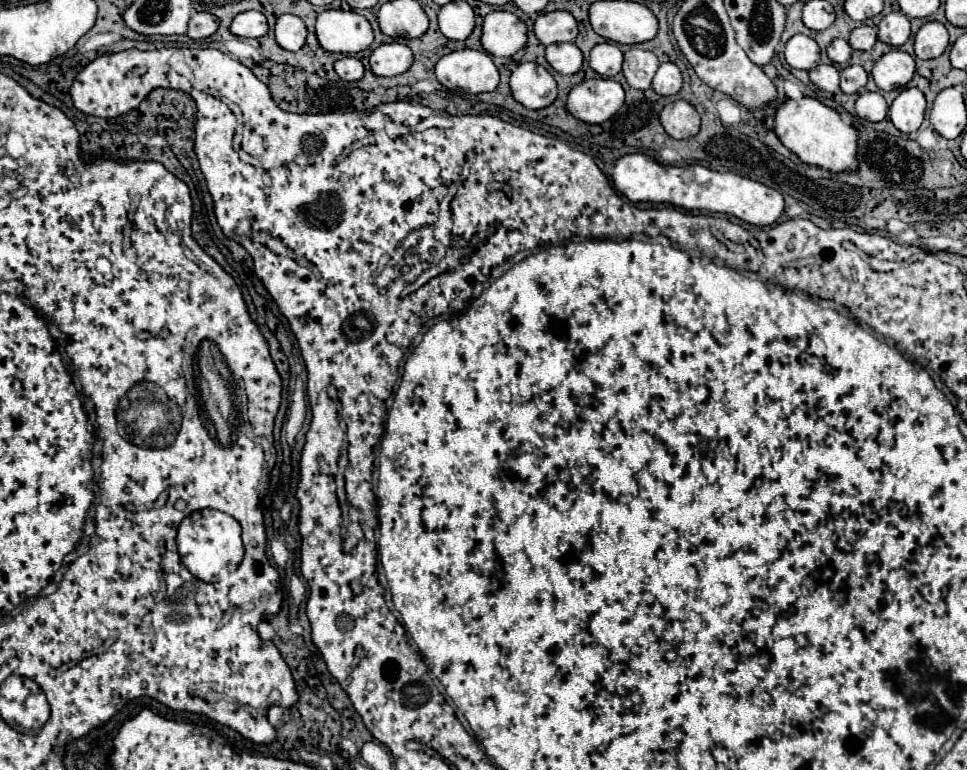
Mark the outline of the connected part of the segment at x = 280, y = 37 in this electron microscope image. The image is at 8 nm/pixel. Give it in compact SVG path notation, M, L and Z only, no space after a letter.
M281 15L275 23L275 39L287 51L299 51L305 45L305 23L295 15Z

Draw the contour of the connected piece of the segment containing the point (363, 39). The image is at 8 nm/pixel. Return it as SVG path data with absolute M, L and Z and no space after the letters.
M323 11L315 23L317 39L329 53L355 55L371 47L373 29L369 21L355 11Z

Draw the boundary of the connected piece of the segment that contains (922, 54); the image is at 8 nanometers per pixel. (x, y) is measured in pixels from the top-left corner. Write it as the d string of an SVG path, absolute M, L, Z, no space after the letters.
M937 21L925 23L915 35L915 55L919 59L937 59L943 55L947 45L949 45L949 33Z

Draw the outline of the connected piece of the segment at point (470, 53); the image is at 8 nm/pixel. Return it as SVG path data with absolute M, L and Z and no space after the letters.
M475 49L453 51L441 57L435 65L435 75L449 91L459 89L473 95L495 91L499 85L499 71L493 59Z

